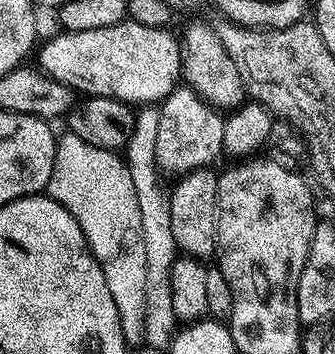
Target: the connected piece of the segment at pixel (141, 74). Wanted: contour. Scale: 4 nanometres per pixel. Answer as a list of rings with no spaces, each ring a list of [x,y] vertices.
[[[126,18],[103,30],[58,33],[40,45],[36,63],[41,72],[74,93],[124,100],[130,106],[153,106],[178,87],[181,46],[178,37],[164,29],[139,26]]]

